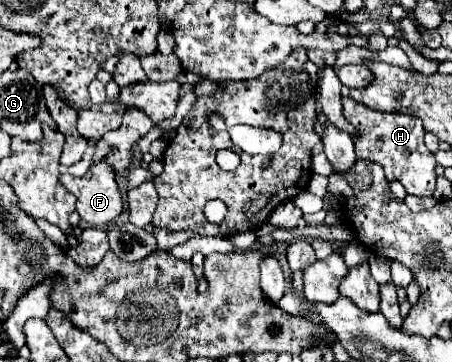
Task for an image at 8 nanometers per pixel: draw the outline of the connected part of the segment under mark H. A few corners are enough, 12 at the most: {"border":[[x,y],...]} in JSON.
{"border":[[342,97],[356,157],[408,195],[432,195],[436,159],[418,117]]}

